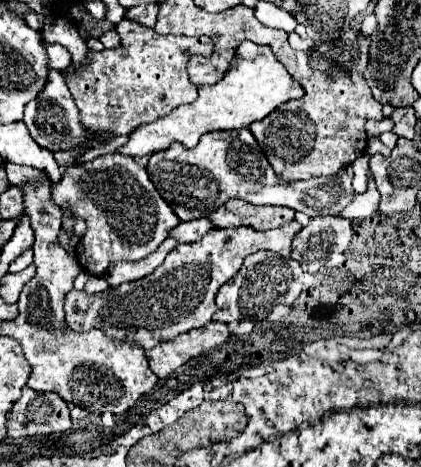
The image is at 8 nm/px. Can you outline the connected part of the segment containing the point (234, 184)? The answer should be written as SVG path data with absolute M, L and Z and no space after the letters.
M219 130L211 134L203 134L199 144L193 150L187 150L175 142L175 146L169 146L163 150L163 154L151 154L147 172L159 194L167 204L171 204L173 212L183 220L167 240L155 250L155 254L149 254L143 260L137 262L121 262L115 264L109 270L109 284L119 286L125 282L139 280L143 276L149 276L157 266L163 264L165 256L181 242L193 242L201 240L213 226L207 218L207 212L217 210L223 206L229 198L243 198L251 204L271 204L271 206L287 206L297 212L303 212L307 216L321 216L321 214L339 214L347 204L353 202L355 190L351 186L353 172L351 166L339 170L339 174L331 178L311 178L305 182L283 182L275 176L273 168L269 166L265 154L261 152L257 140L253 134L243 130Z

